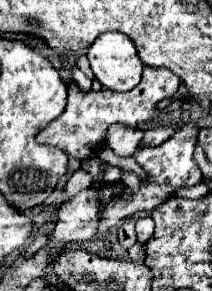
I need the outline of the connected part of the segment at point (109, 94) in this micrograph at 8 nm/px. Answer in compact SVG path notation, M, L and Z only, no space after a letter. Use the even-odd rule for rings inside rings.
M145 67L141 83L133 91L127 91L127 93L113 93L113 91L83 93L73 83L69 85L69 99L67 99L67 107L63 115L57 117L53 123L49 123L43 131L39 131L37 143L55 145L61 151L65 151L69 157L75 157L79 161L89 159L97 155L101 143L105 141L105 133L109 125L123 123L127 127L137 127L139 123L149 121L155 113L155 105L165 97L173 97L179 85L181 85L181 79L173 71L161 69L161 67Z

